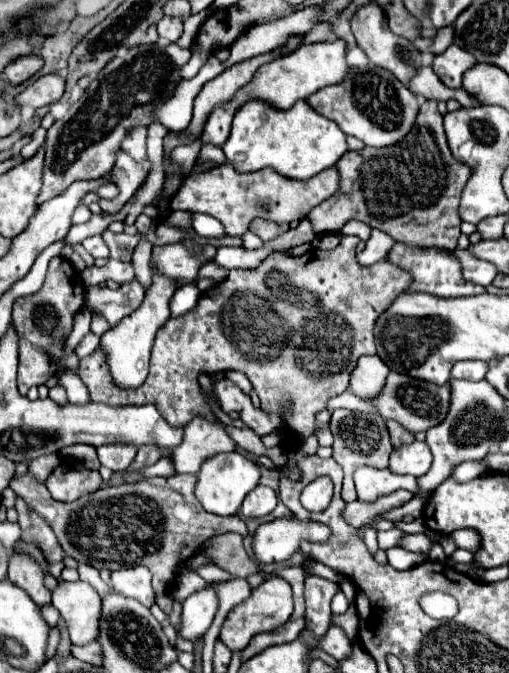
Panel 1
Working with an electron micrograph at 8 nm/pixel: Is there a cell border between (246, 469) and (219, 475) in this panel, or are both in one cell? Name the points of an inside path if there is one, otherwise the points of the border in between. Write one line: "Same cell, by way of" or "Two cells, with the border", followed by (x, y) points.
Same cell, by way of (232, 476)

